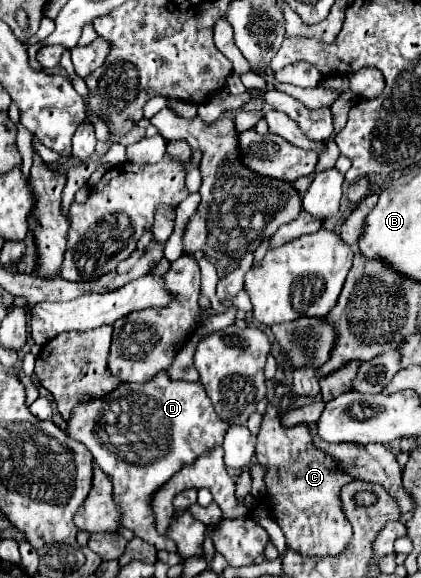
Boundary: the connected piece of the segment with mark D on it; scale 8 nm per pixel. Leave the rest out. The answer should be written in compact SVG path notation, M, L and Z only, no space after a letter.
M166 371L158 373L152 383L122 383L110 395L78 405L68 423L68 435L84 443L98 467L110 475L114 499L122 509L124 527L154 545L157 551L175 553L176 544L160 537L154 527L154 515L150 509L154 489L166 483L166 479L170 479L182 465L194 463L198 455L210 451L216 443L222 445L226 429L228 423L216 417L202 383L170 381Z

